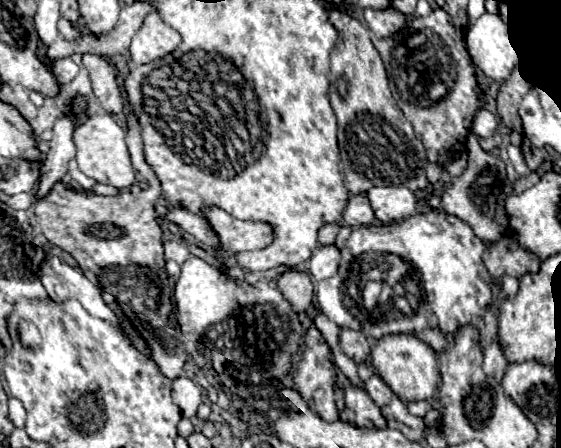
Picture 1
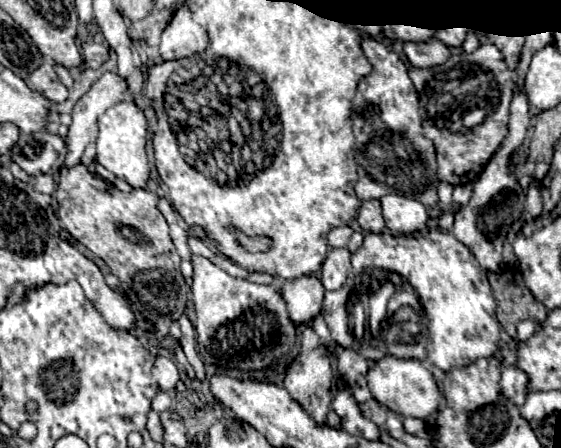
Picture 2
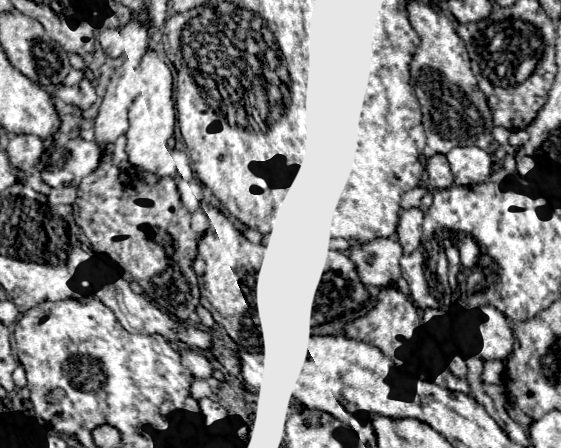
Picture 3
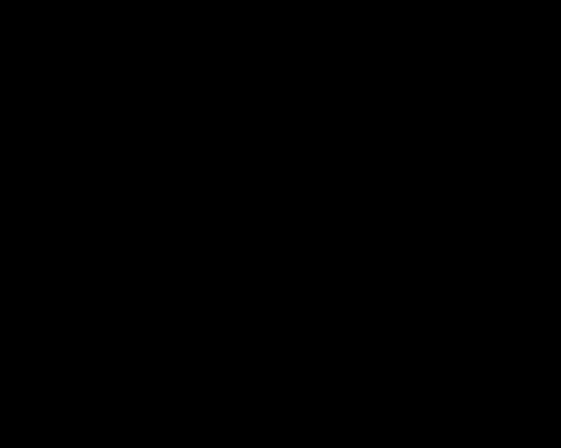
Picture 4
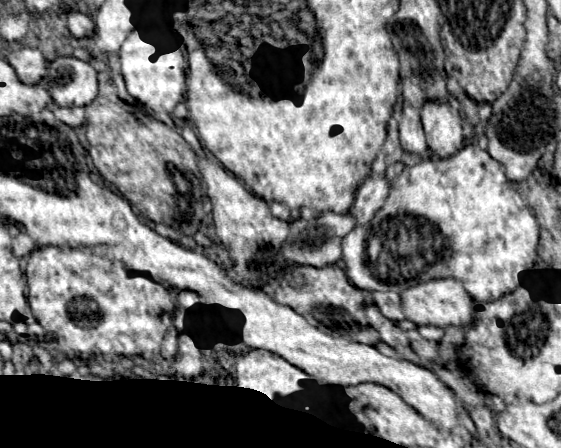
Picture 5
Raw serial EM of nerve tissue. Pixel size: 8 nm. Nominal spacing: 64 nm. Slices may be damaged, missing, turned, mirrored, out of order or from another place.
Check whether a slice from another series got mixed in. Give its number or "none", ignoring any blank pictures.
none

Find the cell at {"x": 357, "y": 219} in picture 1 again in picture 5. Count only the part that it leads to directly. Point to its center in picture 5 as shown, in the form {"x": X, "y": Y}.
{"x": 412, "y": 135}

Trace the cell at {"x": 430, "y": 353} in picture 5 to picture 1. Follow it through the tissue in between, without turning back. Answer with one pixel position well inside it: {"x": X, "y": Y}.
{"x": 381, "y": 394}

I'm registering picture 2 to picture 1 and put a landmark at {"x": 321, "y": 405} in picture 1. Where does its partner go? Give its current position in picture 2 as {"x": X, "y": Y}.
{"x": 313, "y": 416}

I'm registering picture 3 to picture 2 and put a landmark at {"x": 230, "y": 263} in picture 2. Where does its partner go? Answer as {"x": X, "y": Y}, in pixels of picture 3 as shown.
{"x": 239, "y": 226}

